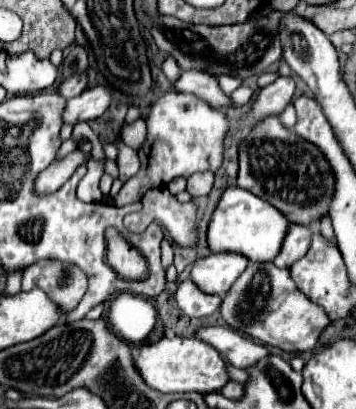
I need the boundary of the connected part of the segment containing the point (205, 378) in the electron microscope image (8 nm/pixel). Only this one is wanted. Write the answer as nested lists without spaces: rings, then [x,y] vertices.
[[[161,338],[151,344],[141,344],[133,354],[133,364],[141,380],[157,392],[215,392],[229,378],[223,356],[209,344],[197,338]]]

